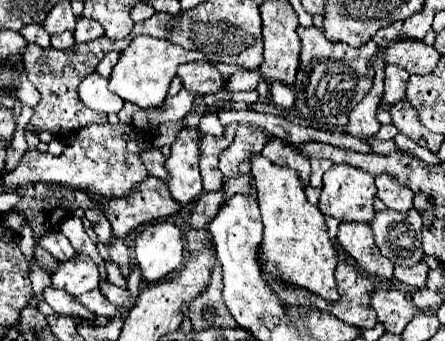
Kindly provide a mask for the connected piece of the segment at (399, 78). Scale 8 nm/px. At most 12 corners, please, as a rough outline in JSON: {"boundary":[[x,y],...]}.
{"boundary":[[385,67],[381,103],[395,105],[405,95],[409,73]]}

